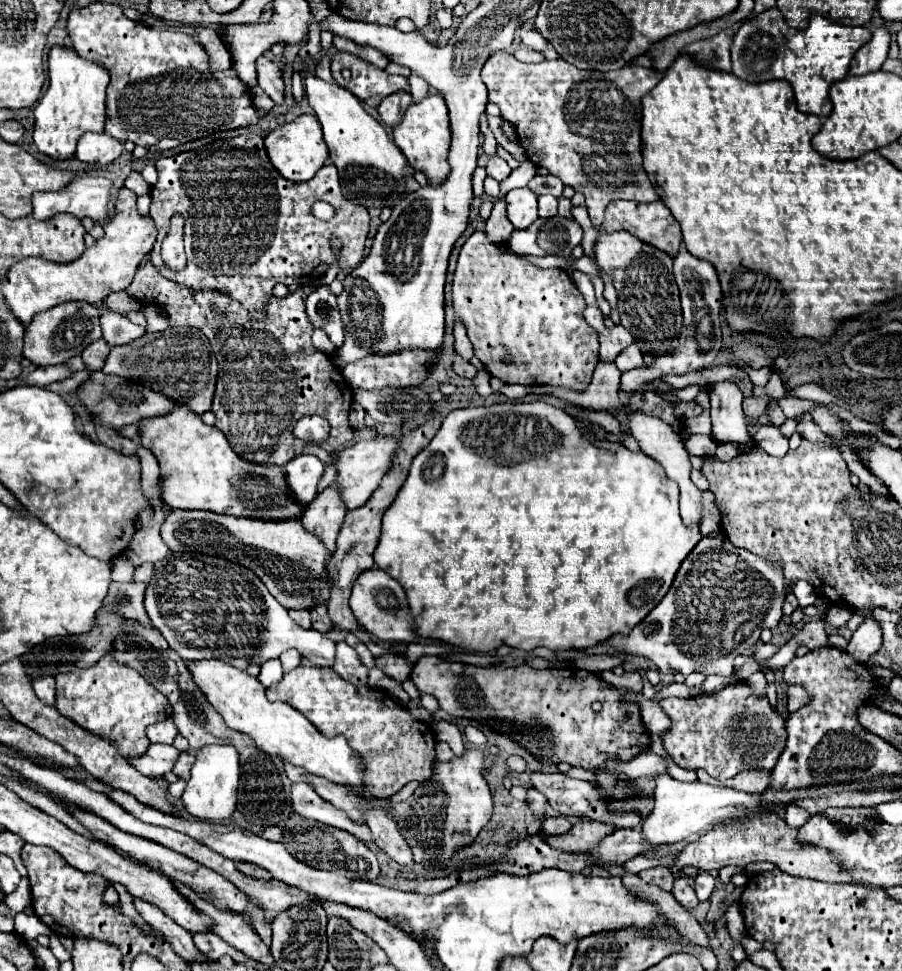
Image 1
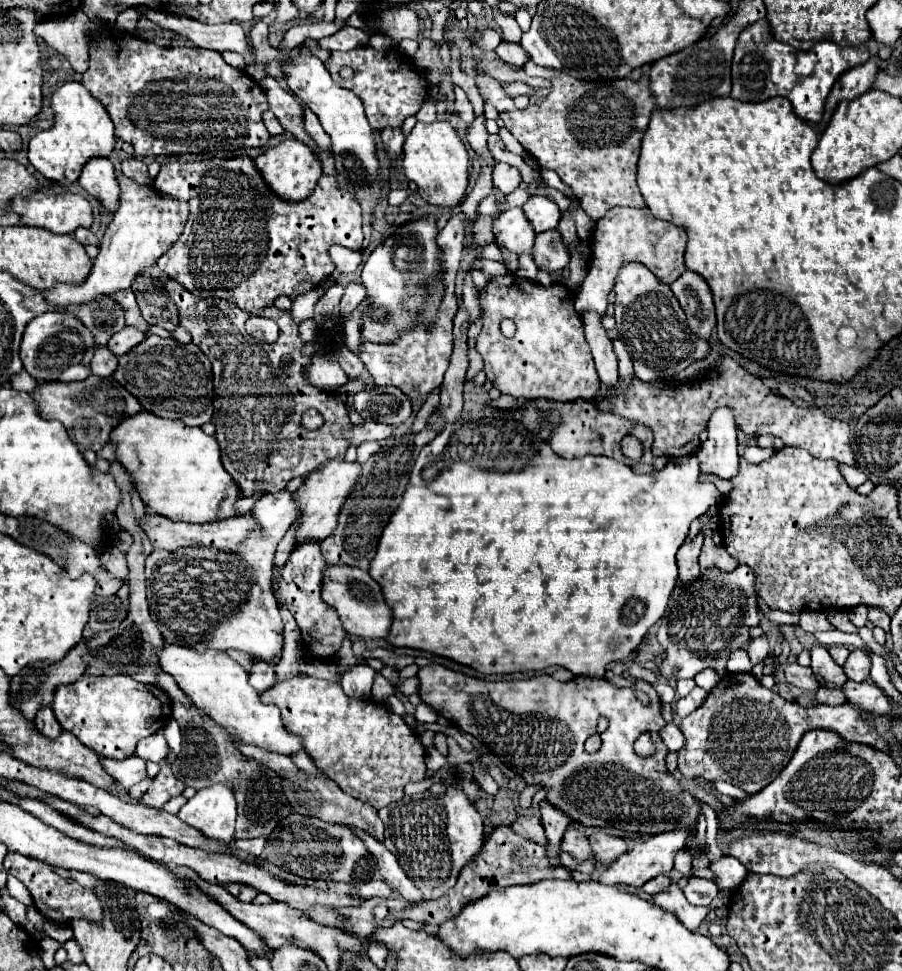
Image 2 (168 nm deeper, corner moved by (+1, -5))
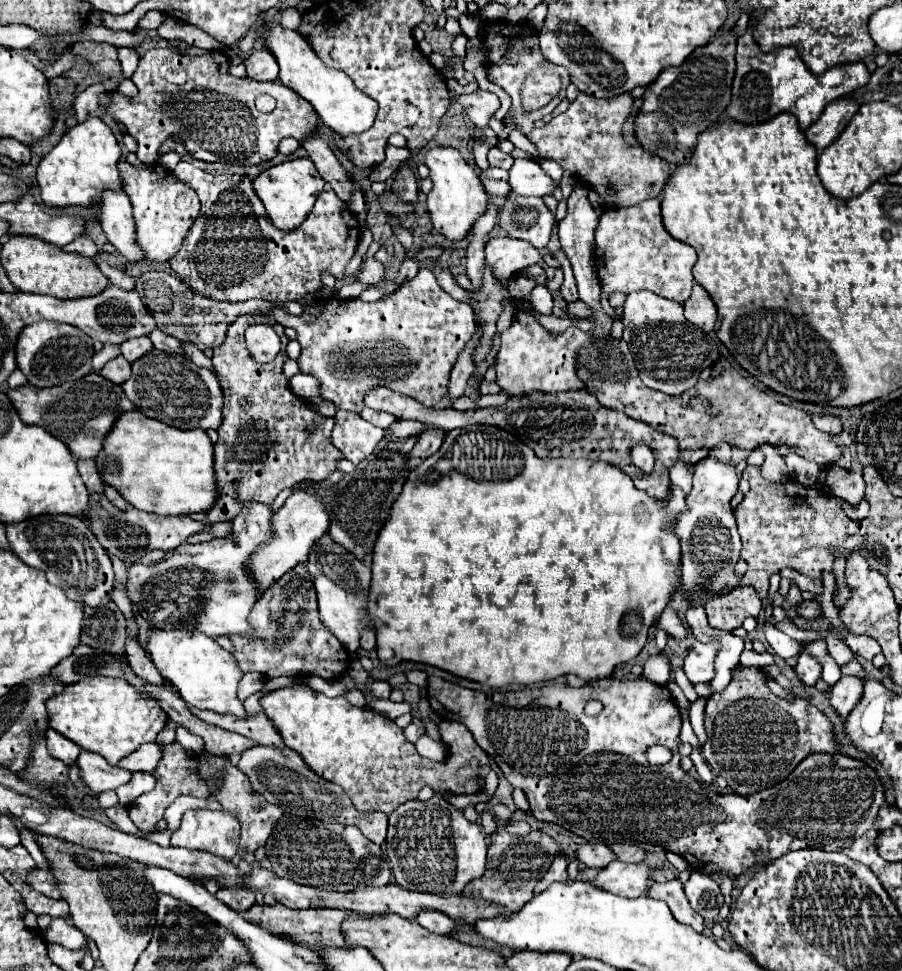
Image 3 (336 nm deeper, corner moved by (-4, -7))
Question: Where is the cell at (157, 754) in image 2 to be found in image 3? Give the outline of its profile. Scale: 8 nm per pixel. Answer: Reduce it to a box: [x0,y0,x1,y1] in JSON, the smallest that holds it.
[118,742,162,772]

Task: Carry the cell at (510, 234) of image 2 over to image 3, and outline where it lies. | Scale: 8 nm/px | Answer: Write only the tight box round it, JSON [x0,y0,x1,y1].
[486,236,542,282]

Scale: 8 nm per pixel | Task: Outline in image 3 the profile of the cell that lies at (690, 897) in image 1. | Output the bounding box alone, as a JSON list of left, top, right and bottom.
[648,880,704,932]

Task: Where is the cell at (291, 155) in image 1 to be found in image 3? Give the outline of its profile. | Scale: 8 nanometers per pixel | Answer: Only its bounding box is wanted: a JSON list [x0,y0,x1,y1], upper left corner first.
[254,158,326,230]

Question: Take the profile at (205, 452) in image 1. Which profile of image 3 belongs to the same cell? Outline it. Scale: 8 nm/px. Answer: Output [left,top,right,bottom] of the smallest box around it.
[96,412,218,516]

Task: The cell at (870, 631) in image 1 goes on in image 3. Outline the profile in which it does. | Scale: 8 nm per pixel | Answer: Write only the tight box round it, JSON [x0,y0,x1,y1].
[830,676,862,716]

